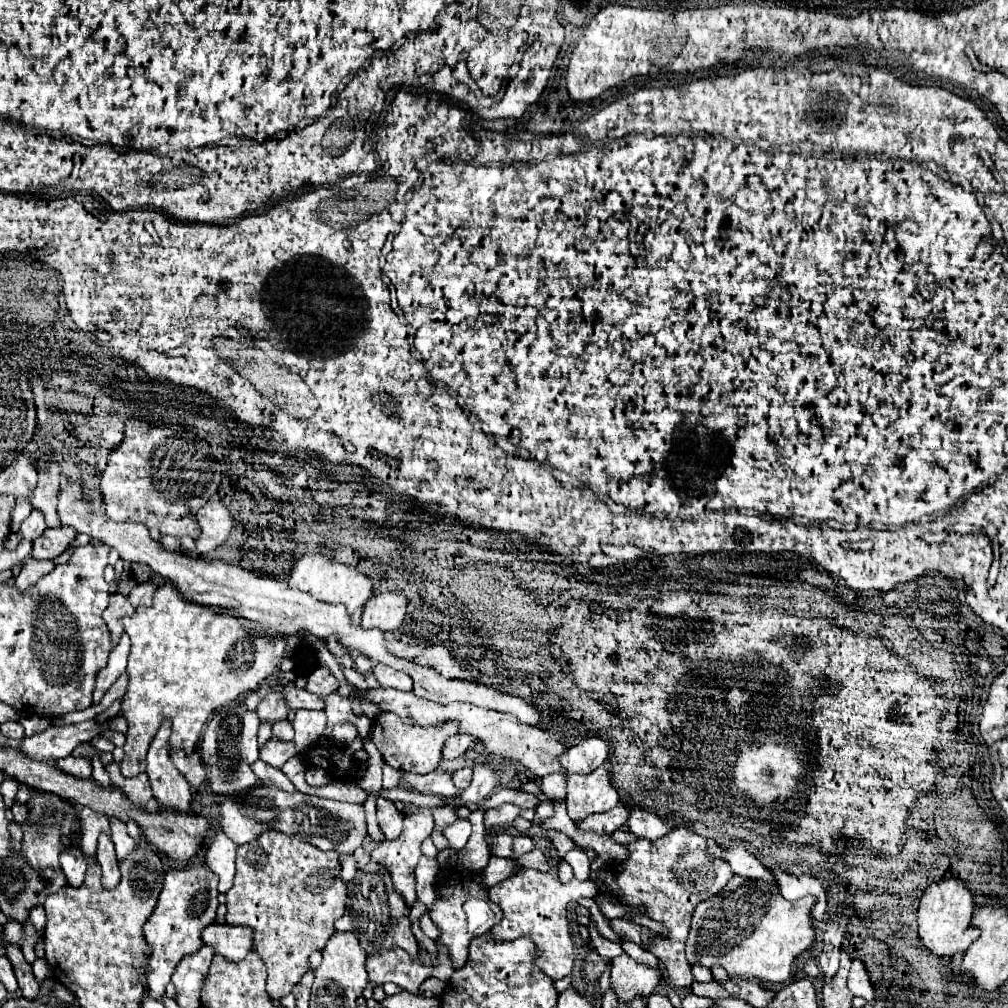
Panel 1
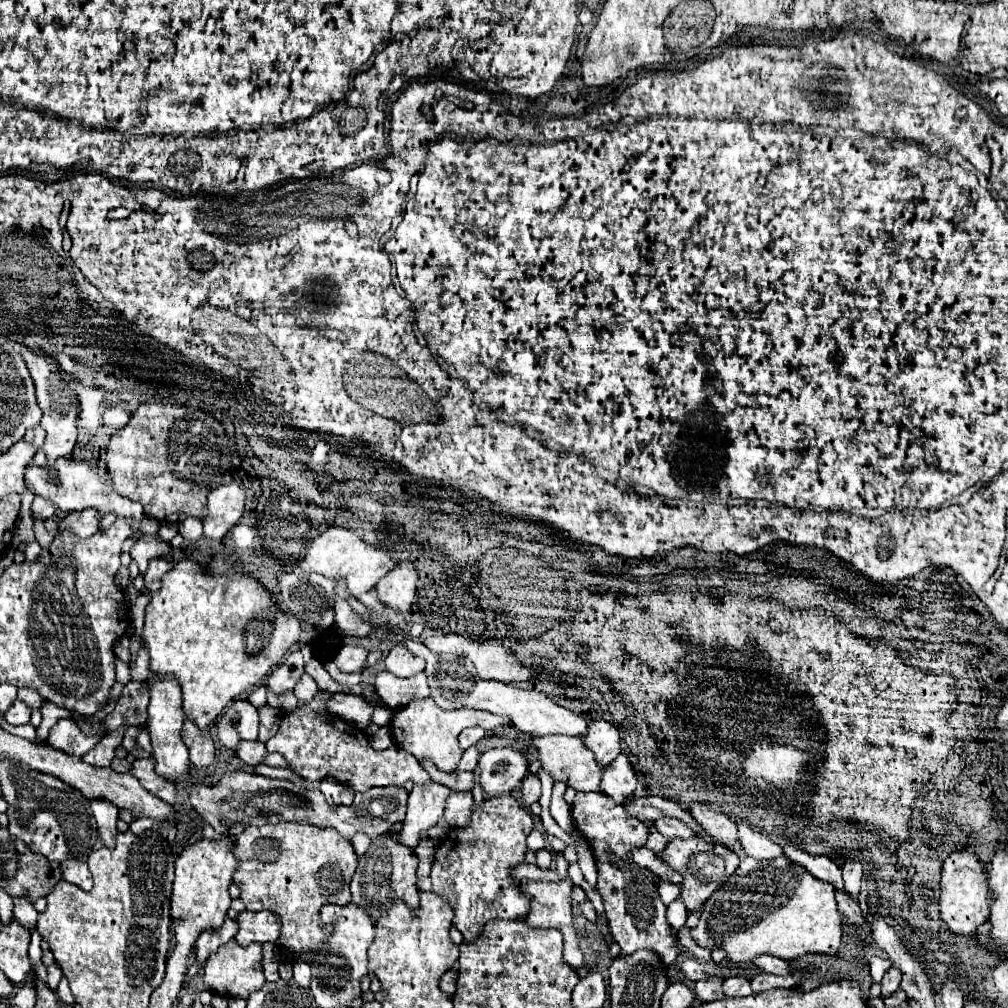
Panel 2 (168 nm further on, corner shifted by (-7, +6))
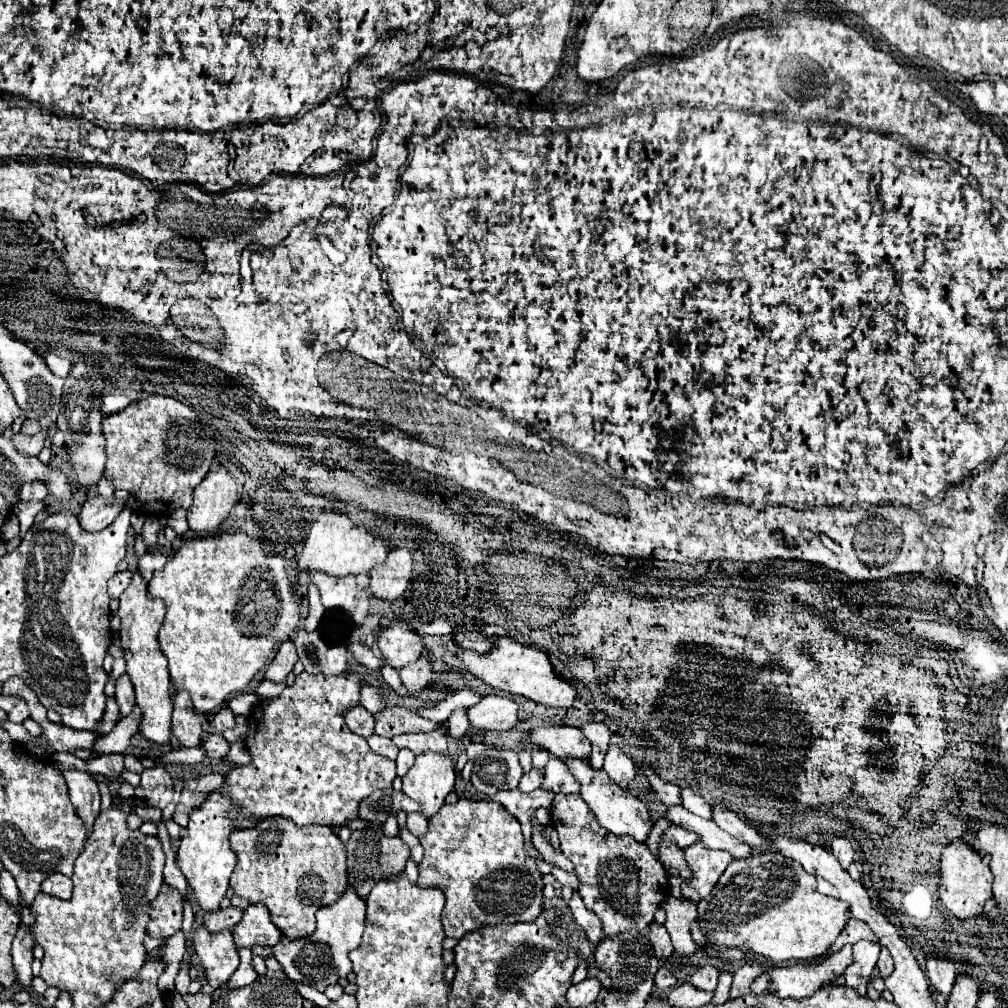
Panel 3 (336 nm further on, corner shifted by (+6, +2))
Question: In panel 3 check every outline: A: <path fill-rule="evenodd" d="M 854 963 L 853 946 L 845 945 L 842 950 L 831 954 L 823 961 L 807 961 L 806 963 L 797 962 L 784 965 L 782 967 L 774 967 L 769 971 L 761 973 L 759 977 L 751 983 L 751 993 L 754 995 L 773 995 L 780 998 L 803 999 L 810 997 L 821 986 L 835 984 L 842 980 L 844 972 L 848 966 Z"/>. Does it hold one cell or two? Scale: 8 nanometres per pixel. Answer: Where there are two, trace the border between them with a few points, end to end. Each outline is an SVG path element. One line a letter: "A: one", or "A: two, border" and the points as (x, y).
A: one

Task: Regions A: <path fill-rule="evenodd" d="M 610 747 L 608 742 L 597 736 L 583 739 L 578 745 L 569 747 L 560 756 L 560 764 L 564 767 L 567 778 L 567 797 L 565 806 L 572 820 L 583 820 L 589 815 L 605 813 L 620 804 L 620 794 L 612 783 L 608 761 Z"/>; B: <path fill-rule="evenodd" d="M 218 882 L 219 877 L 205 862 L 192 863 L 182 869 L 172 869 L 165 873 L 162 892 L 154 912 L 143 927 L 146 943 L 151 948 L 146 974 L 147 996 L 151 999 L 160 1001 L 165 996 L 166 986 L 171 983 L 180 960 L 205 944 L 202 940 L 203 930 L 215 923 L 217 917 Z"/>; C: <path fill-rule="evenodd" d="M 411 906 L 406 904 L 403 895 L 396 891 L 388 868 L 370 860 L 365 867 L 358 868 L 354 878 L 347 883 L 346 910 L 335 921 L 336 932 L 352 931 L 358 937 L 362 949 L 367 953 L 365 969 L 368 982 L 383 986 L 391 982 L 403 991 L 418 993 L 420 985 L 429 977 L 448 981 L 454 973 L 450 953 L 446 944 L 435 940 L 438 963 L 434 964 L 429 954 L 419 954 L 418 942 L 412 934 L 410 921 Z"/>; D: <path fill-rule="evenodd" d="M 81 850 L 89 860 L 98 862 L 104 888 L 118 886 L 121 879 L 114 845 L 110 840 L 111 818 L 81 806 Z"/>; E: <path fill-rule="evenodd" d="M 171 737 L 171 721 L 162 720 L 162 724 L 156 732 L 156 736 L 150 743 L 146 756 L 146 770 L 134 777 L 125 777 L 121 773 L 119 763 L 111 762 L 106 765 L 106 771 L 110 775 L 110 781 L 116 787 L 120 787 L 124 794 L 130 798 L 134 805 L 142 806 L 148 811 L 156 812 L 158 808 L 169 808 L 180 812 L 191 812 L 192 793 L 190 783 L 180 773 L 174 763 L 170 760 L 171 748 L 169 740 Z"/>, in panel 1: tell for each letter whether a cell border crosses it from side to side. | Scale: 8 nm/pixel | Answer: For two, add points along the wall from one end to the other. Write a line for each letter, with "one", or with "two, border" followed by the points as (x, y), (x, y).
A: two, border (605, 764), (603, 763), (587, 773), (569, 774), (566, 777)
B: one
C: two, border (367, 954), (370, 951), (393, 946), (399, 946), (410, 955), (418, 954)
D: two, border (108, 834), (102, 832), (98, 836), (93, 859)
E: two, border (145, 772), (152, 794), (160, 807)

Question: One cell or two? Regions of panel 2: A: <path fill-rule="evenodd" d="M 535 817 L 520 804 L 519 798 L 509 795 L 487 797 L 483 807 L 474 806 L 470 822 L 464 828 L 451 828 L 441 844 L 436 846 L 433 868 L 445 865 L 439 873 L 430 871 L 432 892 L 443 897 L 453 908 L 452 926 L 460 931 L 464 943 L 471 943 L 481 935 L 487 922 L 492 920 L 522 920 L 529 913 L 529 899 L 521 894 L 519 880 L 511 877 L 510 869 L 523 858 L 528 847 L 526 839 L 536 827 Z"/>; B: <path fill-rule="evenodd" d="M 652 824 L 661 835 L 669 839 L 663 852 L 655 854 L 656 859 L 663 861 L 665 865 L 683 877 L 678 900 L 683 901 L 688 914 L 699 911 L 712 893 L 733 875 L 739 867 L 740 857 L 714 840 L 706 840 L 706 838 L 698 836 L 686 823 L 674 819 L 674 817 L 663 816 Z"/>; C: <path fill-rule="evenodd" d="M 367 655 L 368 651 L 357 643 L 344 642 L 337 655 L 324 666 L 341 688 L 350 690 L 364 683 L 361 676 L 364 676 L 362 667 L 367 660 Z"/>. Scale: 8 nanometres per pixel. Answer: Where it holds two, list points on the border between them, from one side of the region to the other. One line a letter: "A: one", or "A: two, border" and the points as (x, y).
A: one
B: two, border (696, 834), (685, 839), (675, 836), (669, 840)
C: two, border (332, 660), (344, 672), (362, 672)

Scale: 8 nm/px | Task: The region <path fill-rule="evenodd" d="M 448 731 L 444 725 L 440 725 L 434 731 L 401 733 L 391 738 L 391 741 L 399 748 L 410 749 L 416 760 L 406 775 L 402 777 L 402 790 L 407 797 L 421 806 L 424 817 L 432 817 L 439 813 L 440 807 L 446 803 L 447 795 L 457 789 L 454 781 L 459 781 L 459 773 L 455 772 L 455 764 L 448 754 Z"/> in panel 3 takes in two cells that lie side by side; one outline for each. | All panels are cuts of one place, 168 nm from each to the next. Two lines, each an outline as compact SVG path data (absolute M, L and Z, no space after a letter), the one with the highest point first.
M440 725L434 731L401 733L391 738L391 741L399 748L410 749L414 755L422 753L448 754L448 731L444 725Z
M427 752L416 755L414 764L402 777L402 790L407 797L421 806L424 817L439 813L447 795L457 789L459 781L450 754Z

